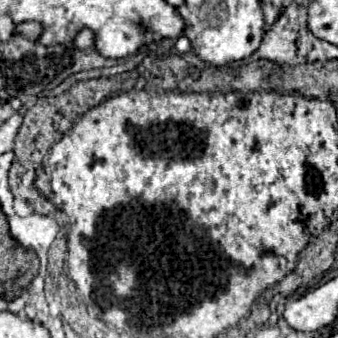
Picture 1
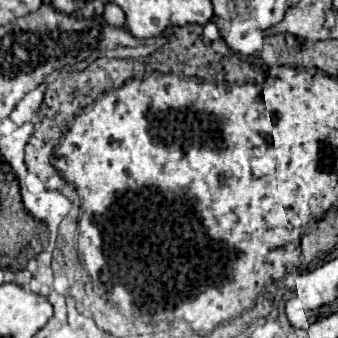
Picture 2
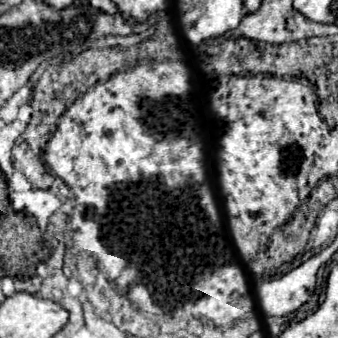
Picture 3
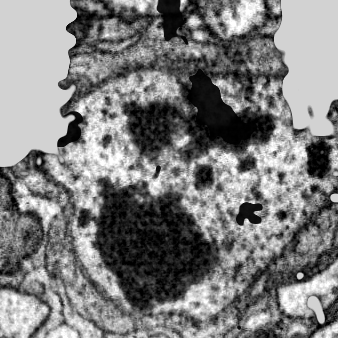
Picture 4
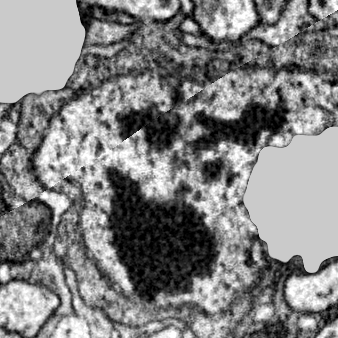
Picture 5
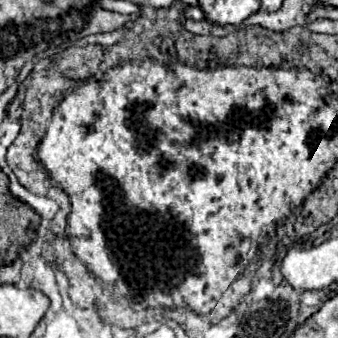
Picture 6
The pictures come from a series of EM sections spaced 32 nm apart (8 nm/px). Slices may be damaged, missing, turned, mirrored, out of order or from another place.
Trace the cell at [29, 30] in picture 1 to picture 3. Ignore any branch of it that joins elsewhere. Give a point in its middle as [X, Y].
[59, 0]

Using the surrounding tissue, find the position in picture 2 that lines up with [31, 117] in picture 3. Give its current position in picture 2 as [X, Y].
[41, 118]

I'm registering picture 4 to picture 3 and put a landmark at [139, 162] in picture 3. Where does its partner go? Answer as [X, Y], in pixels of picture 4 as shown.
[129, 170]

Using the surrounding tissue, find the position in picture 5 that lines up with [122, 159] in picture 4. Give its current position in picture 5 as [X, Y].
[131, 153]

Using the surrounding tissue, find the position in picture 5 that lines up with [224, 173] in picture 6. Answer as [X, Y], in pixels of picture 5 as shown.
[238, 173]

